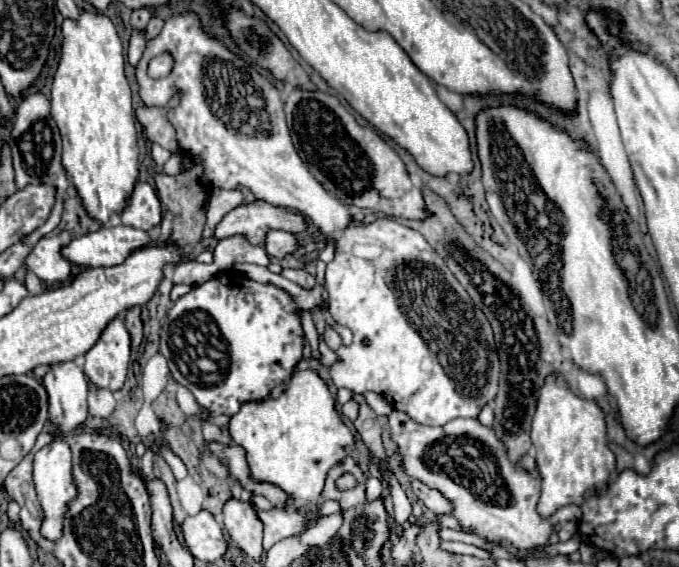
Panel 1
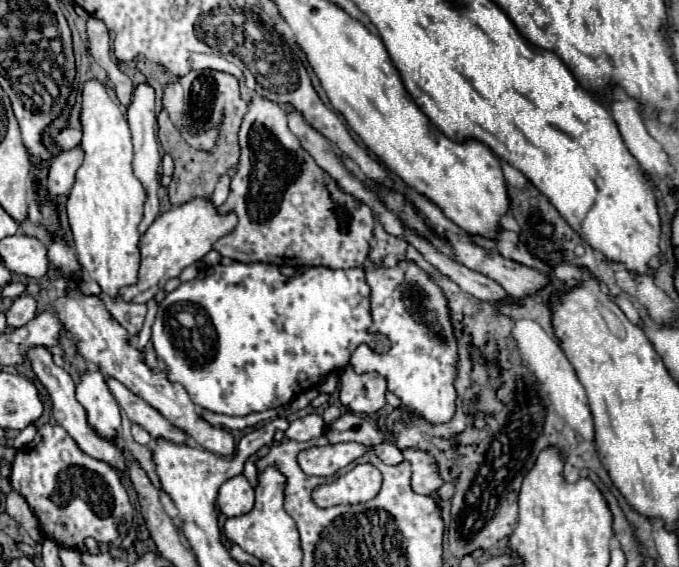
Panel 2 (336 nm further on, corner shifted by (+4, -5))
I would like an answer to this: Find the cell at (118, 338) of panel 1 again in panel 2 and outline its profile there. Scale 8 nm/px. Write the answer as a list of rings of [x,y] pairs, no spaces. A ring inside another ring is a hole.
[[[101,371],[85,373],[77,385],[77,401],[87,411],[89,427],[107,441],[113,441],[121,431],[121,409],[105,379],[107,375]]]

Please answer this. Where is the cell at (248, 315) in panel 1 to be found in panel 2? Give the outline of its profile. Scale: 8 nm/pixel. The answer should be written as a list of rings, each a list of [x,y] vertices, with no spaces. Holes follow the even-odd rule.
[[[231,263],[231,265],[215,265],[205,267],[197,273],[195,279],[181,283],[175,291],[167,293],[165,299],[159,303],[159,311],[153,323],[153,347],[159,359],[165,361],[169,369],[169,379],[175,383],[181,383],[185,391],[189,393],[191,401],[203,409],[211,409],[215,413],[225,415],[249,415],[255,411],[267,411],[271,407],[281,407],[291,403],[299,393],[315,387],[319,381],[323,381],[329,373],[341,371],[345,365],[349,365],[349,357],[357,345],[366,343],[378,353],[386,353],[391,343],[384,336],[374,336],[369,333],[371,325],[371,309],[369,309],[369,285],[365,281],[365,271],[359,269],[329,269],[329,267],[309,267],[305,273],[297,277],[285,277],[279,273],[275,265],[269,263]]]

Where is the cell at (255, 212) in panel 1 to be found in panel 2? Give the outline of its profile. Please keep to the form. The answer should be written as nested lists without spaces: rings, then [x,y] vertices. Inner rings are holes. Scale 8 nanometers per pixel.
[[[253,95],[247,103],[247,113],[239,129],[239,147],[241,157],[231,179],[231,191],[227,201],[221,205],[221,211],[235,211],[239,225],[229,235],[221,237],[213,249],[221,255],[239,261],[239,263],[273,263],[289,267],[313,267],[323,265],[331,269],[351,269],[361,267],[371,249],[373,237],[373,209],[363,201],[357,201],[353,195],[345,193],[337,181],[329,177],[309,153],[301,147],[297,137],[287,127],[287,115],[281,105],[269,101],[261,95]]]

